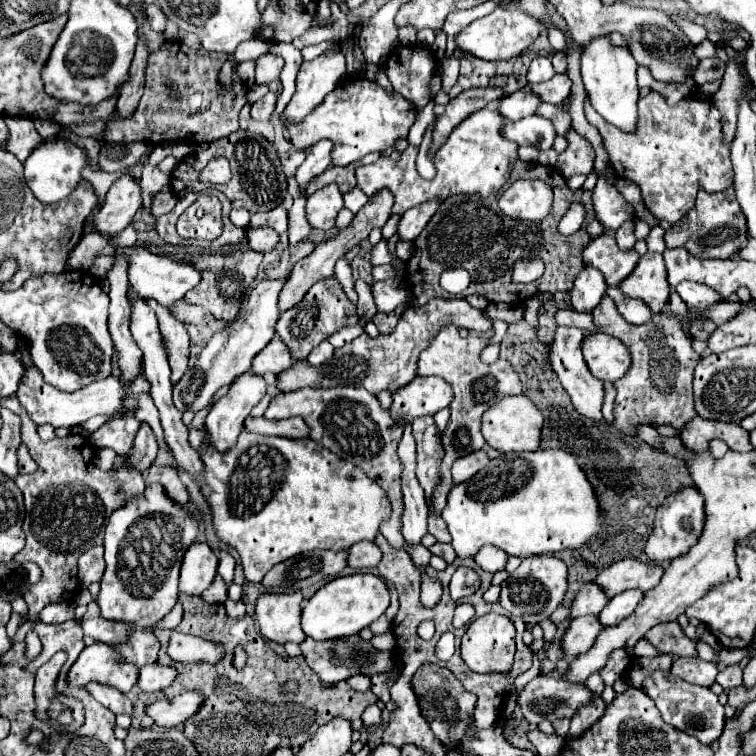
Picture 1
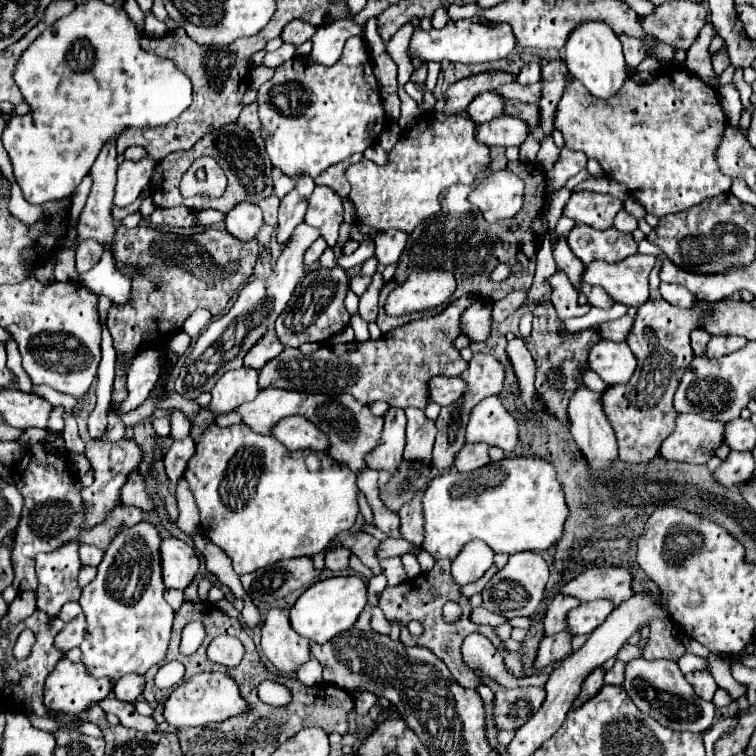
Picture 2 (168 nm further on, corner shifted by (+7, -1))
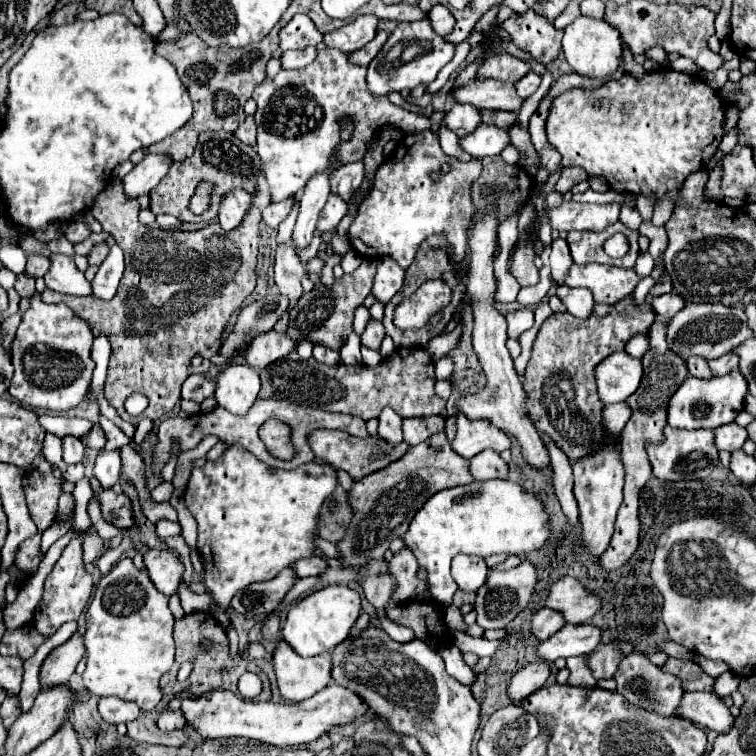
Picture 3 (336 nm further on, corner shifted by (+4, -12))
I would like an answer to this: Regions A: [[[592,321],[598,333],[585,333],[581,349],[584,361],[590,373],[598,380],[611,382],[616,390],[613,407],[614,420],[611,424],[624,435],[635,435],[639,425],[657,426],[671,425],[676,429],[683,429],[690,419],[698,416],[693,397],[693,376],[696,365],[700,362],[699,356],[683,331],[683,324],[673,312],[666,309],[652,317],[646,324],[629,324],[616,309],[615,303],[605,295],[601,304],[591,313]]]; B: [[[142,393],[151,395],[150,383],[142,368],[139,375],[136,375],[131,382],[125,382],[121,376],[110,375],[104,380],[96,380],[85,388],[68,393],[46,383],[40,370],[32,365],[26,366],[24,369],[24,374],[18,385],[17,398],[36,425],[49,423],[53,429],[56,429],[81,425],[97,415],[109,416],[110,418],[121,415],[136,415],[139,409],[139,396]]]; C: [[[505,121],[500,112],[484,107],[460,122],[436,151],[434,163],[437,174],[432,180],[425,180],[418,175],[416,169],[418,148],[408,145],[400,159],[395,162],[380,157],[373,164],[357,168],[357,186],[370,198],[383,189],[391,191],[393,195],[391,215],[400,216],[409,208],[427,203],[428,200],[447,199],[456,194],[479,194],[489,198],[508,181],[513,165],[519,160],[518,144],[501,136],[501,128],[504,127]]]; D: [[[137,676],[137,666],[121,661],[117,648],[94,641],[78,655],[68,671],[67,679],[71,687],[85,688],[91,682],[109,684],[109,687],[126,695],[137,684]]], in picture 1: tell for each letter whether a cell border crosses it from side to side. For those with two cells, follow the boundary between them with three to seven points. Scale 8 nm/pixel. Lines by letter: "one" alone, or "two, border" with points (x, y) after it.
A: two, border (599, 332), (616, 337), (629, 351), (629, 368), (624, 375), (613, 383)
B: one
C: one
D: one

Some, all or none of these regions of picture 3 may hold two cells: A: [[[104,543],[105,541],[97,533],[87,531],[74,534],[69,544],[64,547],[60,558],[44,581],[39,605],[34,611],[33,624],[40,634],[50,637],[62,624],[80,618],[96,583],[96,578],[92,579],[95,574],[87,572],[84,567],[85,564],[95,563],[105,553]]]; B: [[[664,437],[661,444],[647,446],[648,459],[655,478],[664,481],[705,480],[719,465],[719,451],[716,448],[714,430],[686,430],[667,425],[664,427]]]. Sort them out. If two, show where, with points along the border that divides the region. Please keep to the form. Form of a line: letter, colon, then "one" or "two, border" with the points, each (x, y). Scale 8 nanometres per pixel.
A: two, border (92, 531), (82, 543), (82, 560), (85, 563)
B: one

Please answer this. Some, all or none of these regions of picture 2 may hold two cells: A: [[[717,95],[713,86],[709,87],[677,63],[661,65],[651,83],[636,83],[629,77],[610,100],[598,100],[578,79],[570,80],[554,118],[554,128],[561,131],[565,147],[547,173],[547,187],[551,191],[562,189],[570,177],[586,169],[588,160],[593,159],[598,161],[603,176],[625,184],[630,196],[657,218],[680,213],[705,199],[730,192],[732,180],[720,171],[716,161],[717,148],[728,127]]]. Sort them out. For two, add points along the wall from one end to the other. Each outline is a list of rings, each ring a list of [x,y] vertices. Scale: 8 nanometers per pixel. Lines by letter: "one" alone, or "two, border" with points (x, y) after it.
A: two, border (565, 146), (581, 151), (588, 159)

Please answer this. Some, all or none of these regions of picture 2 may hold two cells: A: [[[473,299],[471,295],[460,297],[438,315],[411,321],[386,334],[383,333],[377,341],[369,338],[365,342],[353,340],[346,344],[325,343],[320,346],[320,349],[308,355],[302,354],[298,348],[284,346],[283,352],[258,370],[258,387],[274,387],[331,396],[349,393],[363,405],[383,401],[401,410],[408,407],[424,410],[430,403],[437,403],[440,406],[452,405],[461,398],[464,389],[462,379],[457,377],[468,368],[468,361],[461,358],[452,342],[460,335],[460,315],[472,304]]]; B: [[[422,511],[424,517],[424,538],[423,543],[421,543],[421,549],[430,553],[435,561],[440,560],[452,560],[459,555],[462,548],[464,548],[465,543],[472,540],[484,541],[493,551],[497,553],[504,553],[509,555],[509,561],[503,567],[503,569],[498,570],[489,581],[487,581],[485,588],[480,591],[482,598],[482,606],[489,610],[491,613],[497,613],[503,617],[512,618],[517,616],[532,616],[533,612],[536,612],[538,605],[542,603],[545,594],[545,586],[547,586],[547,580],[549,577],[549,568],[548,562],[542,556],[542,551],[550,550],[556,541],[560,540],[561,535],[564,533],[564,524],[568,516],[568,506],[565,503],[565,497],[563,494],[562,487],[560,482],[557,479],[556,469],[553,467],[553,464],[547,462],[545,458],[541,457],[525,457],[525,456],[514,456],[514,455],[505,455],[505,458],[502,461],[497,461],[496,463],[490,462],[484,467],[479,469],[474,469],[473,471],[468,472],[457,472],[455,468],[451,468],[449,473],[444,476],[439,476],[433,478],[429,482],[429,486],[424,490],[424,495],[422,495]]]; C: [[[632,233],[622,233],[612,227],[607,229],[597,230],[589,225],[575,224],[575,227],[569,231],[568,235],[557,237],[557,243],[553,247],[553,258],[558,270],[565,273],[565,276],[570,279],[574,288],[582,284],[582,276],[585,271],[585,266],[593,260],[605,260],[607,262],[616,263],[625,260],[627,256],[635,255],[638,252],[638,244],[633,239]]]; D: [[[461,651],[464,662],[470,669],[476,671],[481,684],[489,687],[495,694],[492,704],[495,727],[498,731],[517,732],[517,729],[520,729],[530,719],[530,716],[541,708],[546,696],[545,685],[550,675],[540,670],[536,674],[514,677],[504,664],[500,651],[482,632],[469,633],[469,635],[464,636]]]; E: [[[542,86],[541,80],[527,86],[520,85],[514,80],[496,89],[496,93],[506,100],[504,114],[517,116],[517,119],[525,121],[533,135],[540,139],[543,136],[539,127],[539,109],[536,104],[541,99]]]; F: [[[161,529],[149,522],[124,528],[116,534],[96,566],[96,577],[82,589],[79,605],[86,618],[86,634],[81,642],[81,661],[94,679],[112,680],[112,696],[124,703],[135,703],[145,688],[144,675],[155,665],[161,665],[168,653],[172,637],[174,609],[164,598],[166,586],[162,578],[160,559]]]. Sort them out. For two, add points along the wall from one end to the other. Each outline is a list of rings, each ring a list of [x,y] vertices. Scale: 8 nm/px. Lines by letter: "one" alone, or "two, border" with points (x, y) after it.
A: two, border (457, 378), (448, 378), (445, 375), (435, 376), (428, 383), (428, 396), (431, 402)
B: two, border (540, 553), (538, 551), (521, 551), (514, 552), (509, 556)
C: two, border (566, 236), (566, 242), (570, 250), (585, 265)
D: two, border (476, 671), (483, 671), (506, 687), (534, 685), (544, 688)
E: two, border (506, 101), (521, 102), (535, 104)
F: two, border (143, 676), (129, 673), (116, 678), (112, 682)

